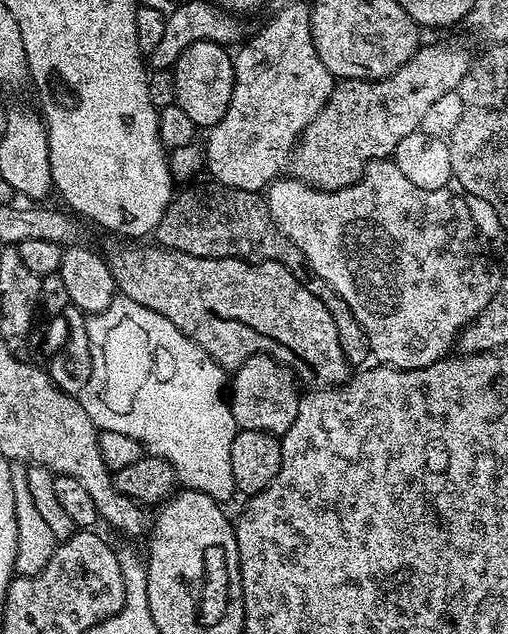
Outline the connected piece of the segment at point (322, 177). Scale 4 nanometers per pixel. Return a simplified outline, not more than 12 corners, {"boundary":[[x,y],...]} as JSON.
{"boundary":[[425,42],[390,77],[339,80],[291,174],[322,191],[395,156],[473,58]]}

